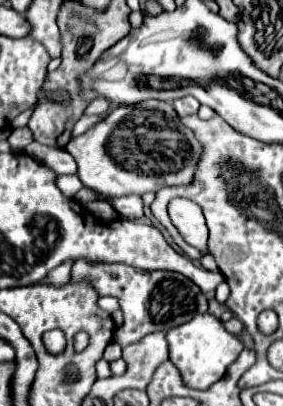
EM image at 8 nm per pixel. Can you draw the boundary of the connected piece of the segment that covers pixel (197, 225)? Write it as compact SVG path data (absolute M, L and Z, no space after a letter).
M174 199L168 205L168 213L184 240L196 248L201 248L203 255L200 263L202 263L202 267L208 269L208 271L216 271L218 267L216 267L214 259L210 257L210 253L206 249L208 227L202 209L188 199Z

